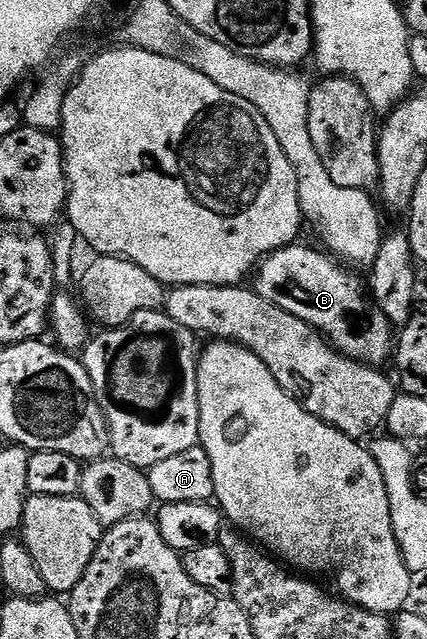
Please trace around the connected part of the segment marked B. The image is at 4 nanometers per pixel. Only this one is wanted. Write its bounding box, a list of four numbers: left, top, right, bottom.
[253,244,397,366]

